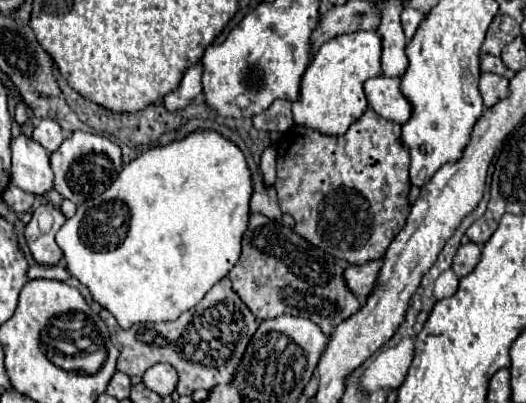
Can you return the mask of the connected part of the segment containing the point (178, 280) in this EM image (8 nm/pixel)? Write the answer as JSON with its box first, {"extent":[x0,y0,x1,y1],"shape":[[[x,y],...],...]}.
{"extent":[56,131,252,329],"shape":[[[196,131],[192,135],[188,135],[182,141],[174,141],[170,145],[164,147],[154,147],[146,153],[142,153],[140,157],[136,157],[132,163],[124,165],[124,169],[120,171],[118,179],[96,199],[90,199],[88,203],[82,203],[76,211],[74,217],[70,217],[62,229],[56,233],[56,243],[60,245],[68,271],[90,289],[92,299],[96,303],[100,303],[104,309],[108,309],[118,325],[122,329],[130,329],[134,323],[158,323],[158,321],[174,321],[178,319],[182,313],[190,311],[210,289],[214,283],[218,283],[222,277],[228,275],[228,271],[236,265],[236,259],[240,257],[240,243],[242,243],[242,235],[246,231],[246,223],[248,223],[248,209],[250,209],[250,195],[252,195],[252,179],[250,179],[250,171],[246,165],[246,159],[242,155],[242,151],[228,139],[224,139],[222,135],[214,133],[214,131]]]}

